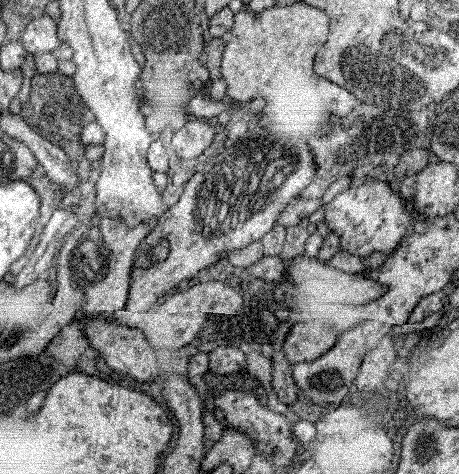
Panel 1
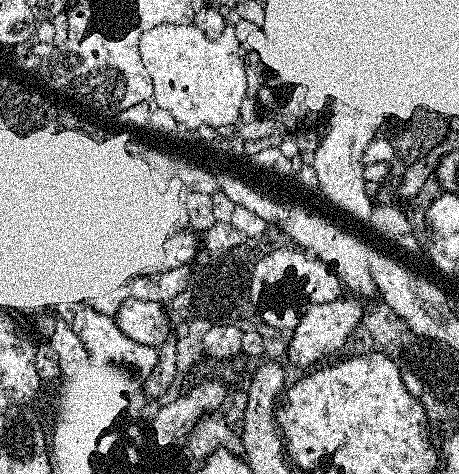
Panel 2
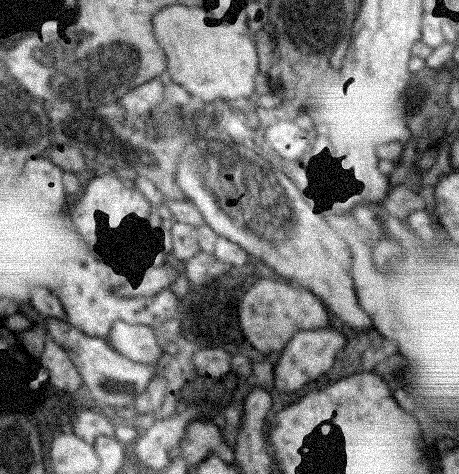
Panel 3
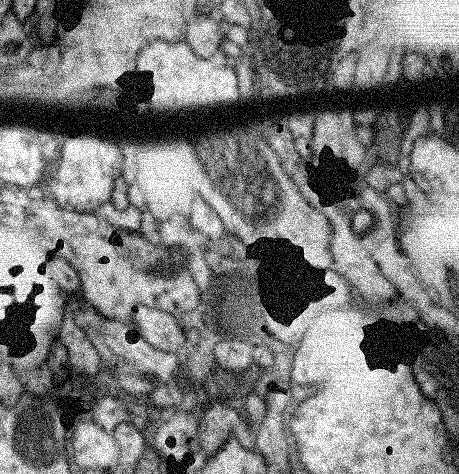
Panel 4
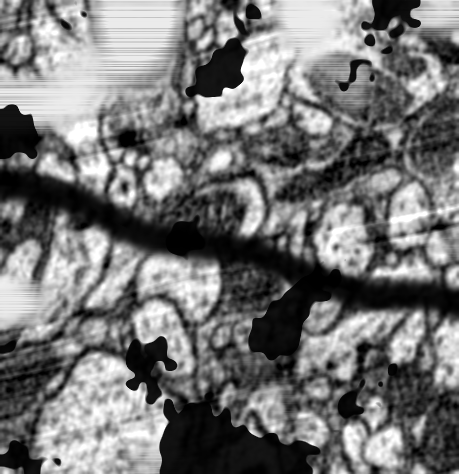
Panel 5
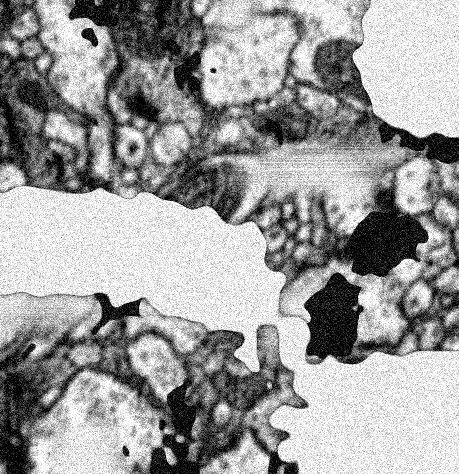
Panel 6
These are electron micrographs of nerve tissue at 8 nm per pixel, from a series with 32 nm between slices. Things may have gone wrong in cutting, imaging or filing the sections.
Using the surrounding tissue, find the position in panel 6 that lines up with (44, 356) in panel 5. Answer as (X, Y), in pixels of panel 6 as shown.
(40, 373)

